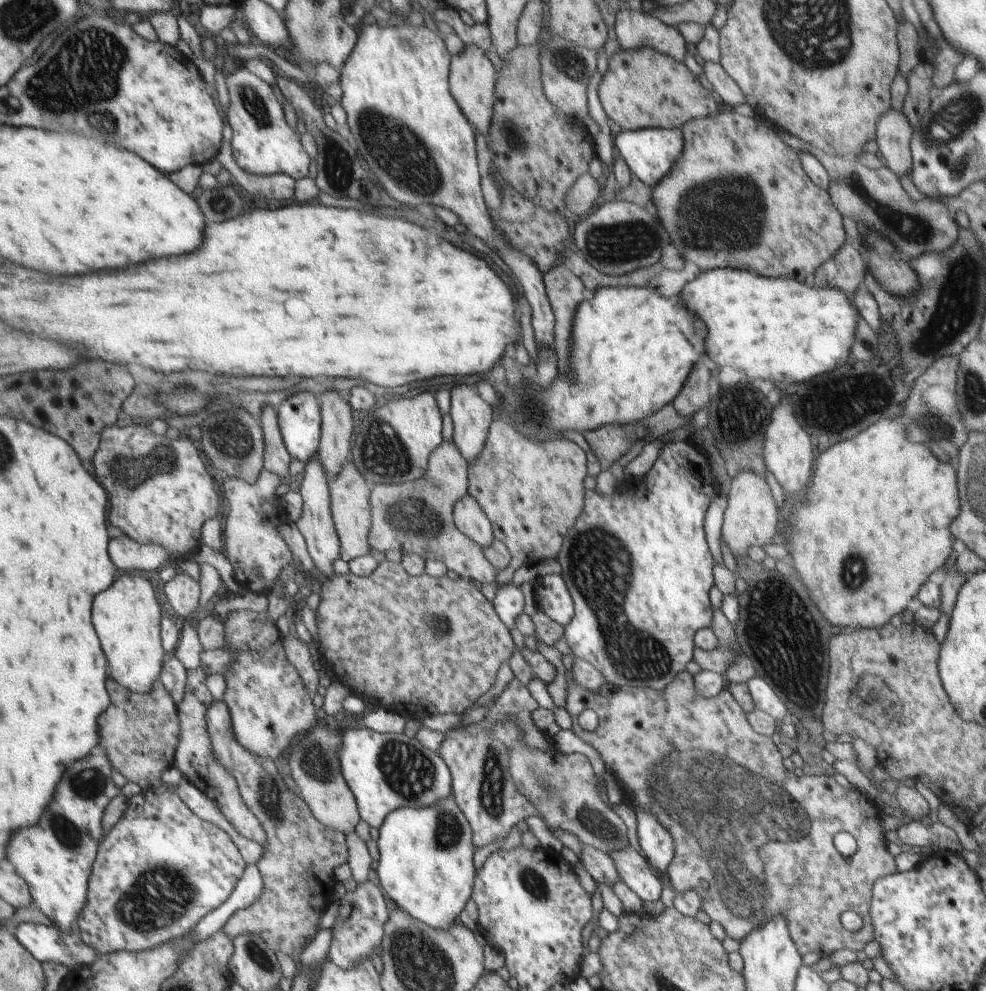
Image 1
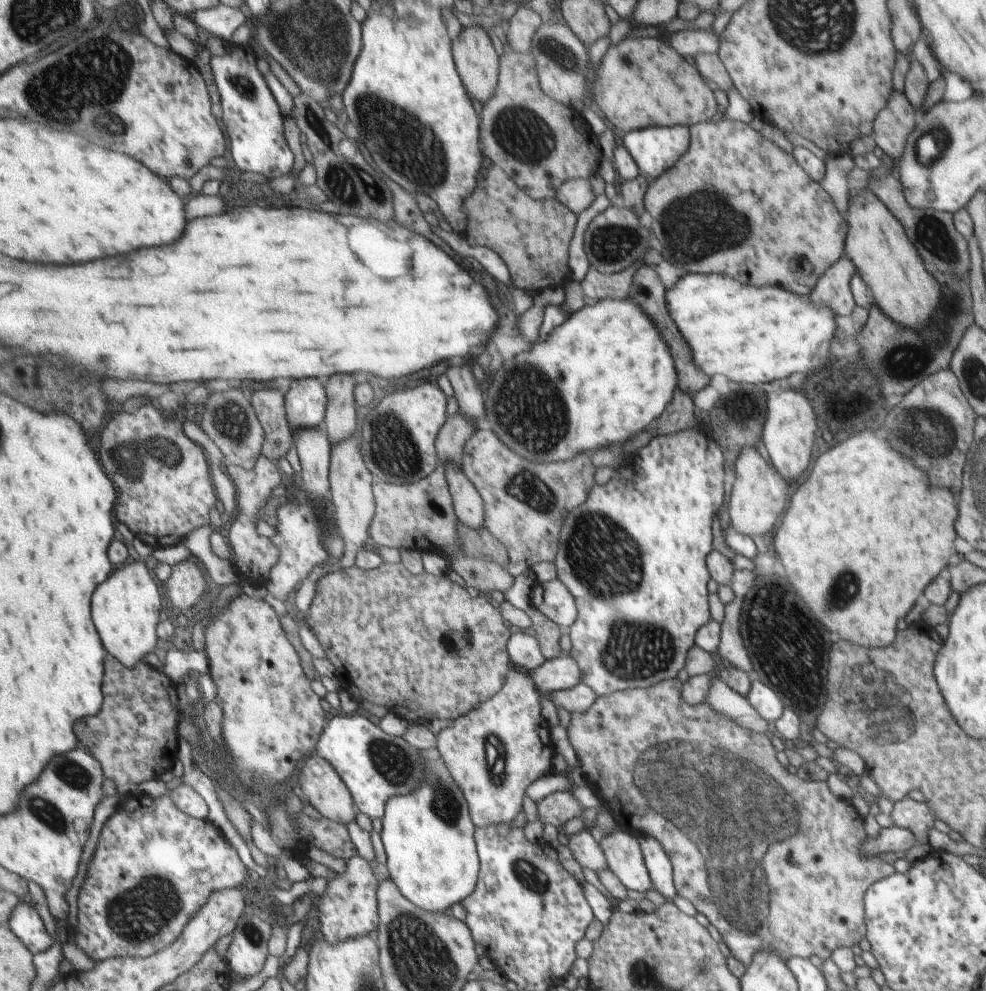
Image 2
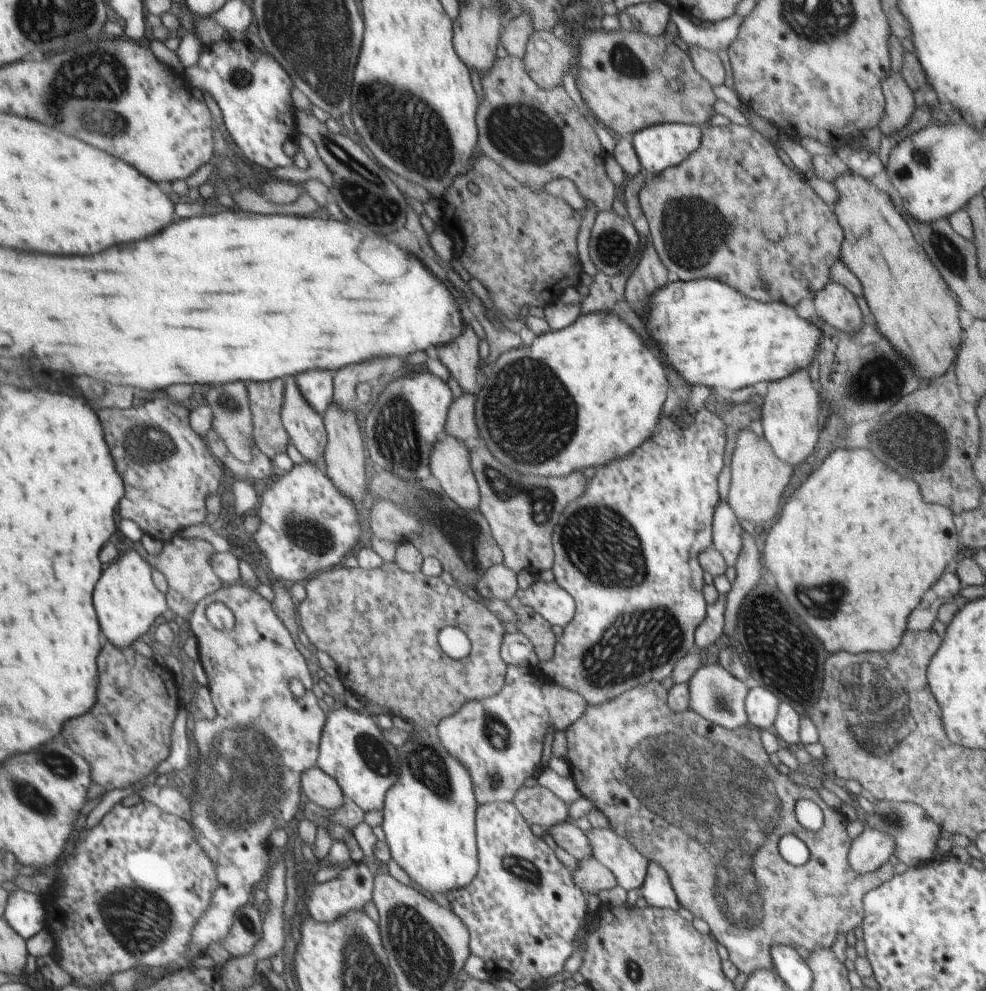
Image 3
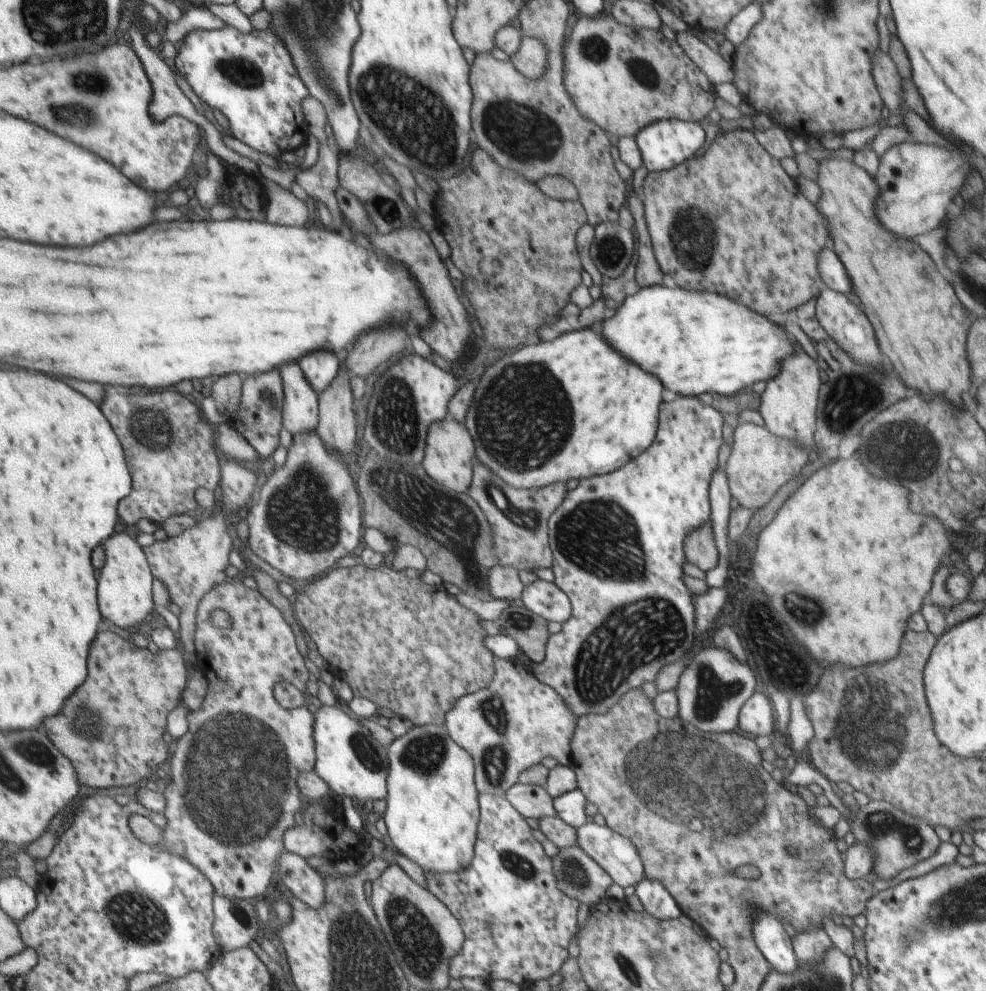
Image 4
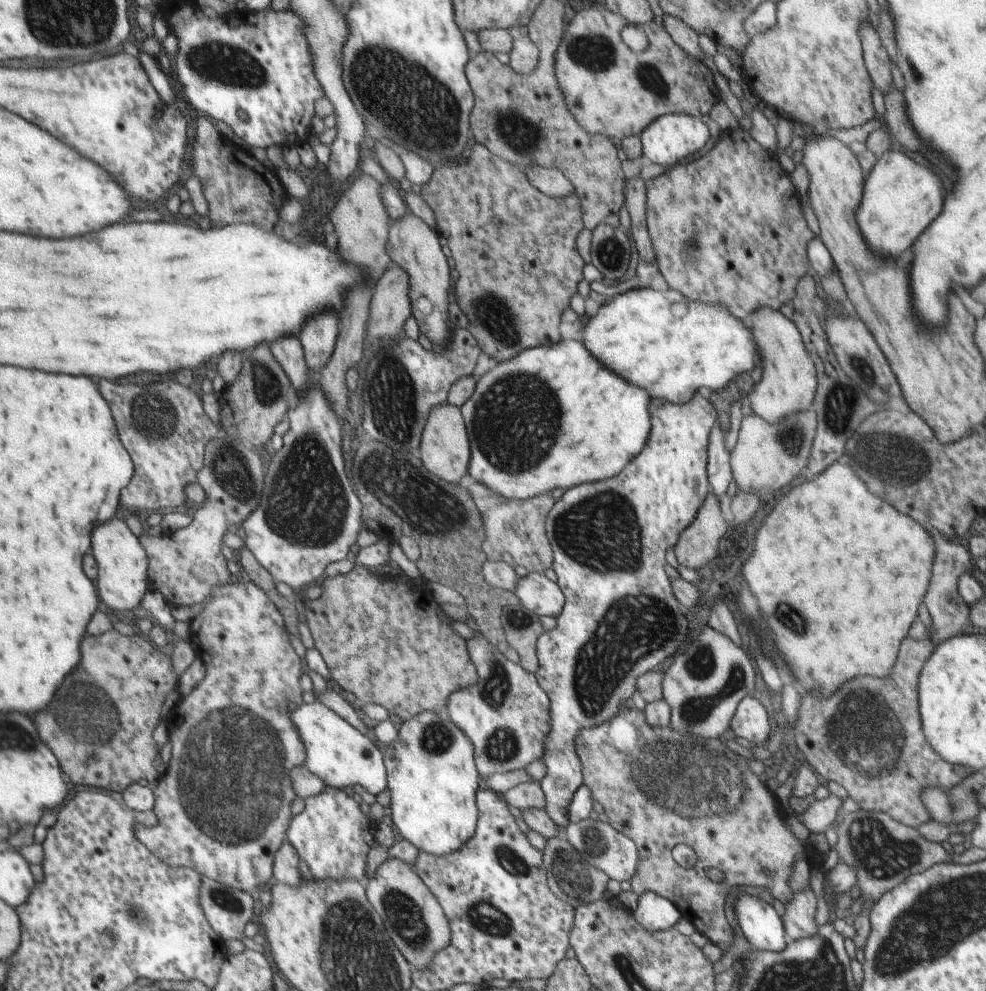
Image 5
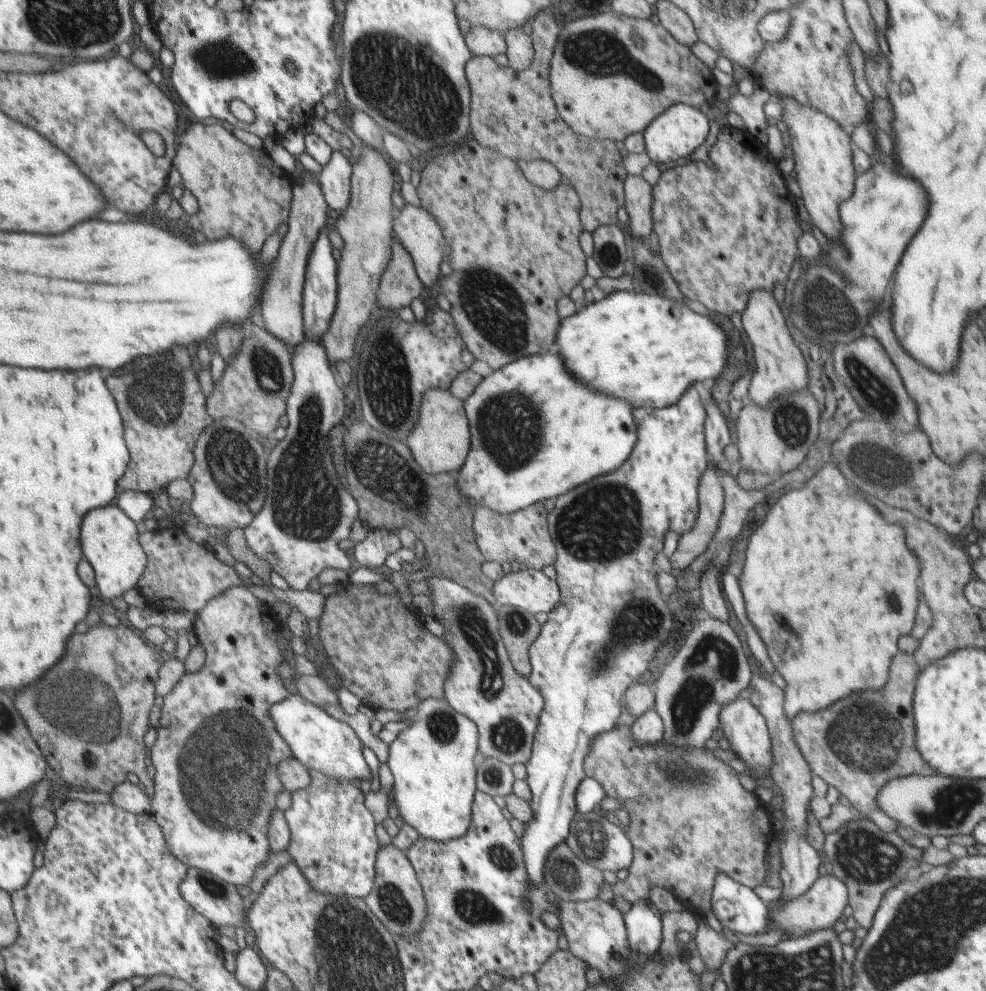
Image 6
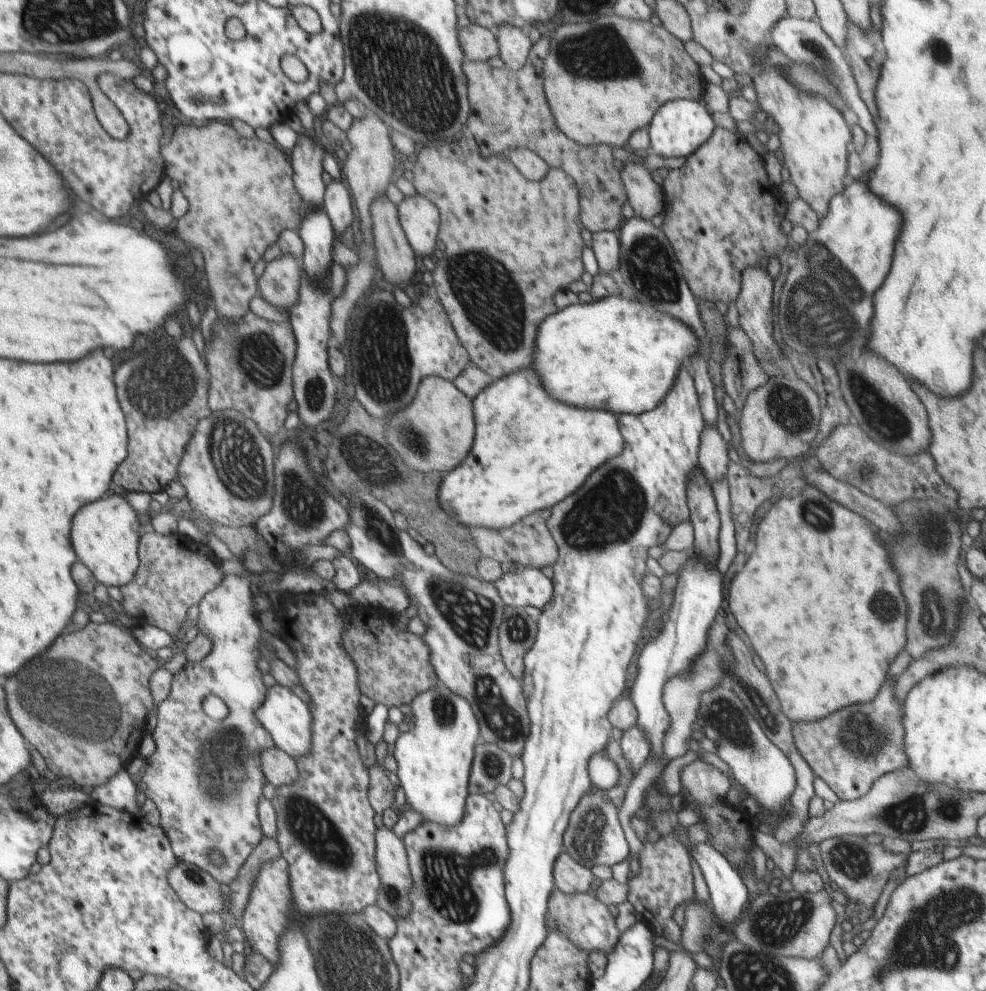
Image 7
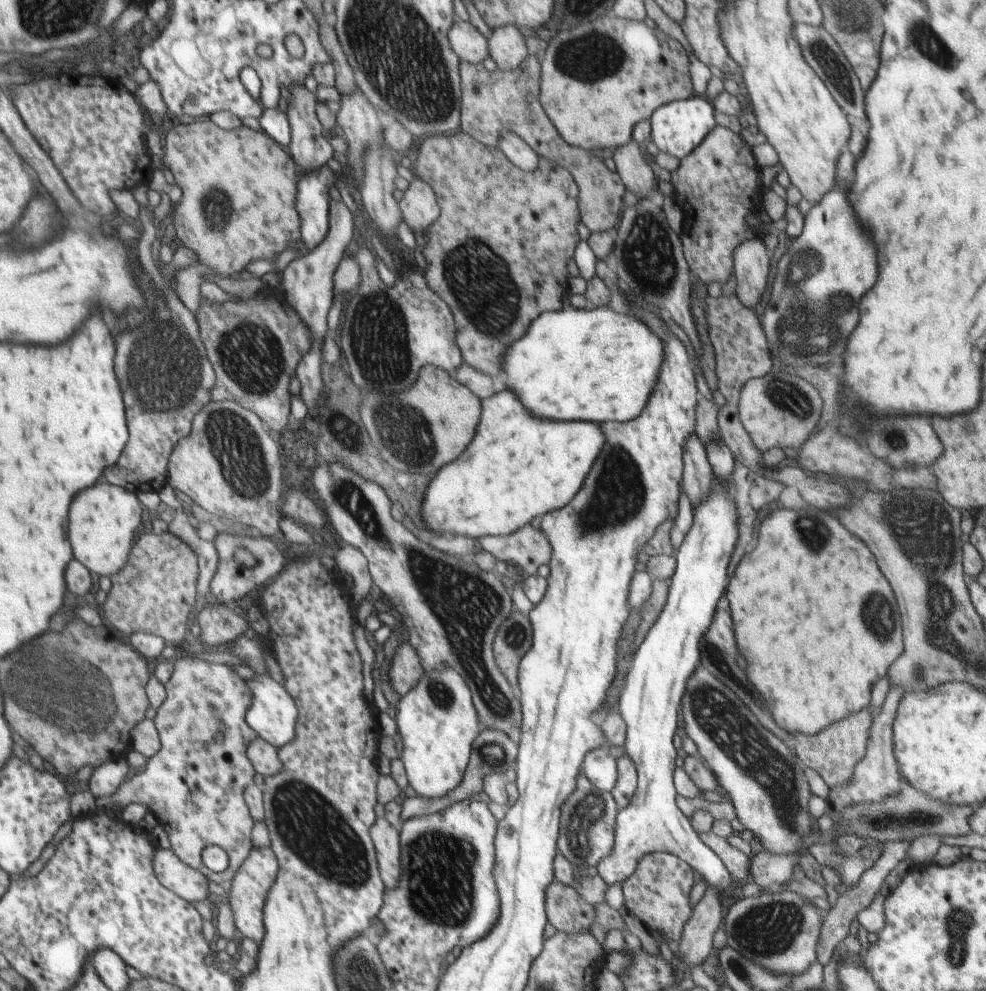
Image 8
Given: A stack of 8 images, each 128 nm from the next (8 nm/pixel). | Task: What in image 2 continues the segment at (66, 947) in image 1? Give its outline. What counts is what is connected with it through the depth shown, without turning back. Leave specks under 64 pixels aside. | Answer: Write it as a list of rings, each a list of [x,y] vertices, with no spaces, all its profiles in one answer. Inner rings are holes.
[[[21,899],[14,908],[7,926],[36,954],[45,952],[51,948],[53,938],[47,934],[45,922],[39,916],[32,903],[27,899]]]

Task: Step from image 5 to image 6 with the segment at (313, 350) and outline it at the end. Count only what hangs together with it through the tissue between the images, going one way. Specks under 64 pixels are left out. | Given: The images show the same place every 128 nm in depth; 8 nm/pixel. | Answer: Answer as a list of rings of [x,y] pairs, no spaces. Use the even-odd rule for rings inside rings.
[[[327,228],[320,232],[314,242],[313,252],[309,256],[309,268],[307,268],[307,284],[305,284],[305,334],[315,338],[321,338],[331,322],[331,316],[337,306],[337,264],[333,256],[333,245],[329,242]]]

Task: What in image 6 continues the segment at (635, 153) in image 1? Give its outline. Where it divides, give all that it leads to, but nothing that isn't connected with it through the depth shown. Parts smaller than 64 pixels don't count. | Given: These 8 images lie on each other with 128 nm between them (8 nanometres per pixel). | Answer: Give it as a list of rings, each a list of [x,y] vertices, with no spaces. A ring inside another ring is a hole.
[[[673,104],[672,107],[657,115],[641,133],[645,152],[652,162],[655,164],[667,164],[667,162],[687,159],[697,146],[701,146],[705,142],[707,130],[709,130],[709,122],[697,110],[697,107],[686,104]]]

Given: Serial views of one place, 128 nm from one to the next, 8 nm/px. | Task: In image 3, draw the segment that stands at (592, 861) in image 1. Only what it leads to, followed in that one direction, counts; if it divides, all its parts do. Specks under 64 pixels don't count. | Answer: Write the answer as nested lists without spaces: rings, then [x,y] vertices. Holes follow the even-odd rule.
[[[564,820],[563,822],[552,824],[546,829],[556,846],[563,848],[575,860],[578,861],[592,856],[591,845],[588,843],[584,832],[575,825],[575,822]]]

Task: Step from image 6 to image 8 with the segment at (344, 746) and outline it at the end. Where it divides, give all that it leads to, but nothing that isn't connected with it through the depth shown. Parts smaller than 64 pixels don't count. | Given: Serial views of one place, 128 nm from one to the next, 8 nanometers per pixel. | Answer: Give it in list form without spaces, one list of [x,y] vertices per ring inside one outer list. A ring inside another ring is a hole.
[[[255,673],[255,676],[246,680],[247,686],[252,692],[252,703],[246,712],[246,721],[257,732],[258,736],[277,748],[292,743],[296,737],[296,726],[299,720],[296,700],[288,693],[284,685],[275,682],[267,674]]]

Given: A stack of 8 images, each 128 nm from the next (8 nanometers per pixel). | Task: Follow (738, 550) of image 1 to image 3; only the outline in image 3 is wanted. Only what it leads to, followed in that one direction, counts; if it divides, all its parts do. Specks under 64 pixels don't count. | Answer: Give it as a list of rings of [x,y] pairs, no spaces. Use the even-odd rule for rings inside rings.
[[[741,428],[737,432],[729,466],[730,483],[726,501],[736,518],[755,525],[768,522],[779,508],[781,492],[791,478],[793,467],[782,461],[772,451],[770,444],[763,437],[756,436],[750,428]]]

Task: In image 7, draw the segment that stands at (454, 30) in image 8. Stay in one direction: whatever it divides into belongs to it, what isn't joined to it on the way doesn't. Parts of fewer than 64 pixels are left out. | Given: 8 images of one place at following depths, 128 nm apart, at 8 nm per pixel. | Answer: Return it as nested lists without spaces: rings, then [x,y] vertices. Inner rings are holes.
[[[470,22],[467,26],[461,27],[459,40],[466,61],[487,61],[498,55],[494,31],[480,24]]]

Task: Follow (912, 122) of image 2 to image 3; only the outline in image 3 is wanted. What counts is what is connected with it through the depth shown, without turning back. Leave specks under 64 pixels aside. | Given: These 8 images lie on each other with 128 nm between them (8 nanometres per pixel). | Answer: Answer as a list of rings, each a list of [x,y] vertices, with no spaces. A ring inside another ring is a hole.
[[[897,71],[888,72],[883,78],[881,88],[885,95],[885,116],[878,128],[881,136],[899,130],[915,109],[913,91],[907,86]]]

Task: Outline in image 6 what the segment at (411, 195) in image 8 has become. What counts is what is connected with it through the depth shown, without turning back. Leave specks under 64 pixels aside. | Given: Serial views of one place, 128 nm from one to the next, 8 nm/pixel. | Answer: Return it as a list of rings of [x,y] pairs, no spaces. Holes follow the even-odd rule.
[[[405,202],[400,208],[399,215],[392,220],[392,234],[409,253],[415,274],[428,291],[431,283],[439,278],[439,263],[444,258],[443,252],[446,245],[435,216],[421,205],[413,206]]]

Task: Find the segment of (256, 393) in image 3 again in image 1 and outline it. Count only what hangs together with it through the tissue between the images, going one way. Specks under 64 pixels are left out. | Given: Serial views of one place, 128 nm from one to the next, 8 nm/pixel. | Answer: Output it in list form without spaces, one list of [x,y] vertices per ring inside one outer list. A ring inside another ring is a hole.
[[[269,404],[263,408],[263,414],[259,420],[266,444],[264,469],[277,474],[286,481],[289,478],[289,466],[291,466],[293,457],[284,442],[277,412],[278,410]]]

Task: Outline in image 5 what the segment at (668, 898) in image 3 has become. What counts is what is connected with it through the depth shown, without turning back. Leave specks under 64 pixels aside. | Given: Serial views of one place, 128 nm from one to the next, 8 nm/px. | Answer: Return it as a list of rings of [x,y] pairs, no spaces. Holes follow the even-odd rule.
[[[645,891],[638,896],[633,916],[642,929],[653,933],[673,927],[680,918],[680,912],[669,899]]]

